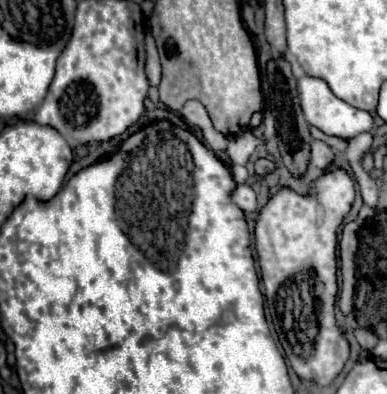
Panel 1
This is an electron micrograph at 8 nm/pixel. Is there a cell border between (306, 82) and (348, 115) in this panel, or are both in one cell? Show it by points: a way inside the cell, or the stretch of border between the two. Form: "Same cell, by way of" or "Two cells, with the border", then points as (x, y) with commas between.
Same cell, by way of (336, 120)

